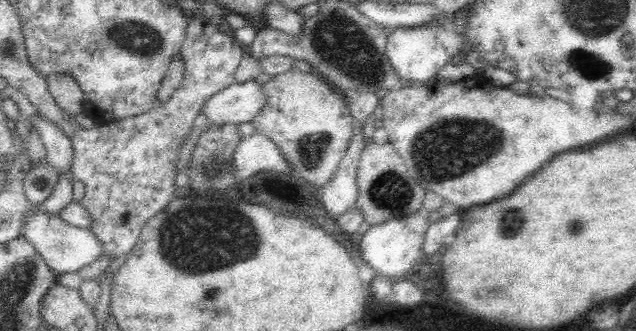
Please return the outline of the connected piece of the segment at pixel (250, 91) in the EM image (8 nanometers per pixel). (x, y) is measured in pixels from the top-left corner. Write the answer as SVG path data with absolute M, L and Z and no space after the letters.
M253 80L234 82L206 99L198 114L204 114L207 125L246 123L258 115L264 101L266 96L262 92L262 84Z

